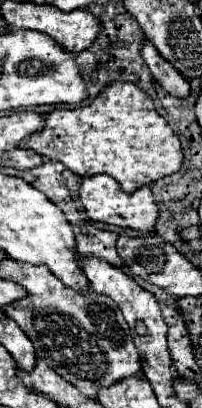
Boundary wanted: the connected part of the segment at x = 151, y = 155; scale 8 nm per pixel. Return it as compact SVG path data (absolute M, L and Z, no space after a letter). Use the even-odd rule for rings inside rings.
M126 82L108 86L90 106L52 110L44 130L24 138L19 147L58 160L82 178L108 174L120 182L124 192L134 192L178 172L184 158L178 136L156 112L154 100L136 84Z

